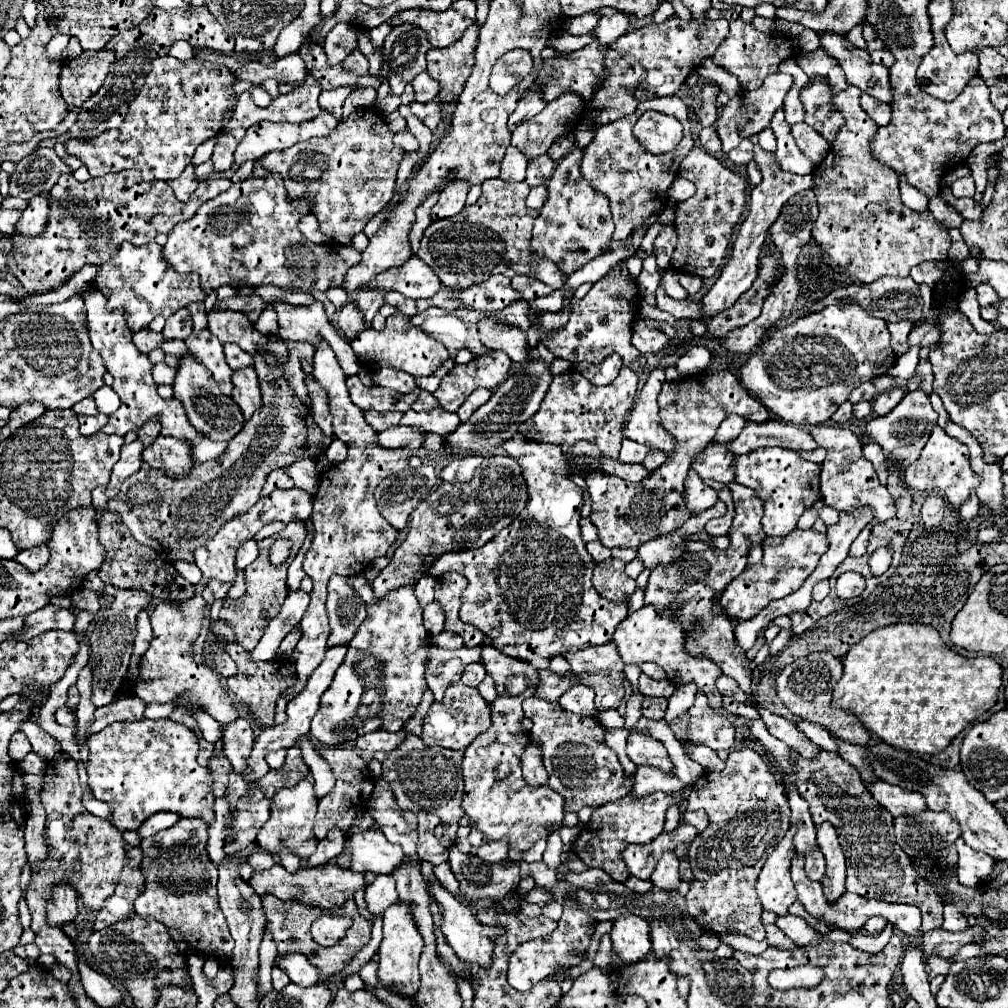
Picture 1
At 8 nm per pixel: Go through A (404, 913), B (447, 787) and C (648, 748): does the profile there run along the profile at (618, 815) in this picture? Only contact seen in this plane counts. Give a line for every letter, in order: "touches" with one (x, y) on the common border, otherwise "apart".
A: apart
B: apart
C: apart

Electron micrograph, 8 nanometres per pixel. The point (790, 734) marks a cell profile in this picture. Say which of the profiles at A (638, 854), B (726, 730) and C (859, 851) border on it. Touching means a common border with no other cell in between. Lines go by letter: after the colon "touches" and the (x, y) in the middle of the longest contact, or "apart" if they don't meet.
A: apart
B: apart
C: touches (803, 756)

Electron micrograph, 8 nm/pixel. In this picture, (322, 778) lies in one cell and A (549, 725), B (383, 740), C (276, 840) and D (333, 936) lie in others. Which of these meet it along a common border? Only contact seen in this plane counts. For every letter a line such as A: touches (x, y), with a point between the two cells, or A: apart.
A: apart
B: apart
C: touches (313, 787)
D: apart

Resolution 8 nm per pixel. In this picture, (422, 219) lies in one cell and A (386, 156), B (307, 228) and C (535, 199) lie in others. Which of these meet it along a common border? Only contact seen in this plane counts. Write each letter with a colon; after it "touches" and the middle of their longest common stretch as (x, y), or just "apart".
A: apart
B: apart
C: apart

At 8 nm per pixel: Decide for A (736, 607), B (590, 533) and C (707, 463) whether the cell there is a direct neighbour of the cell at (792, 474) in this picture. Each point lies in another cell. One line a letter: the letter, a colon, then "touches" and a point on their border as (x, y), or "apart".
A: touches (781, 536)
B: apart
C: touches (731, 468)

